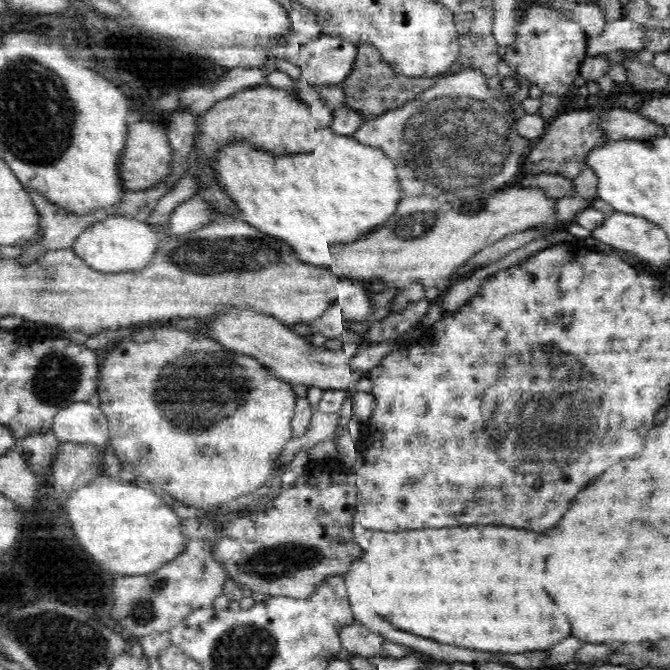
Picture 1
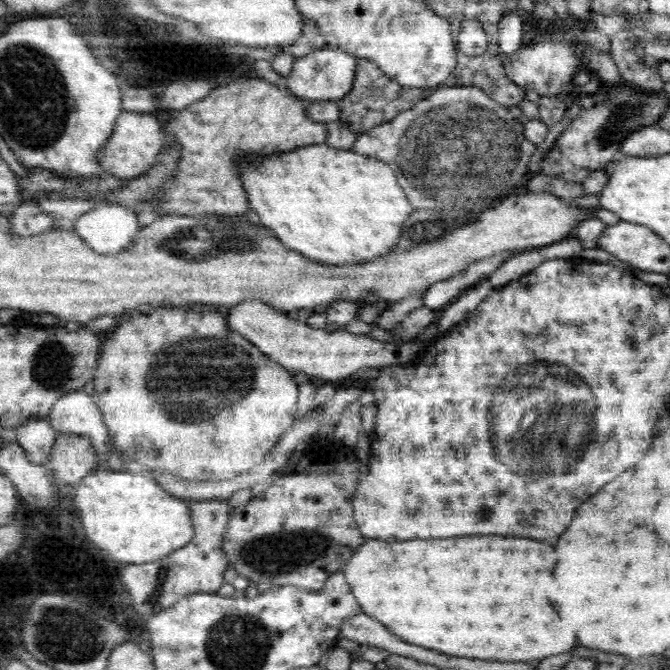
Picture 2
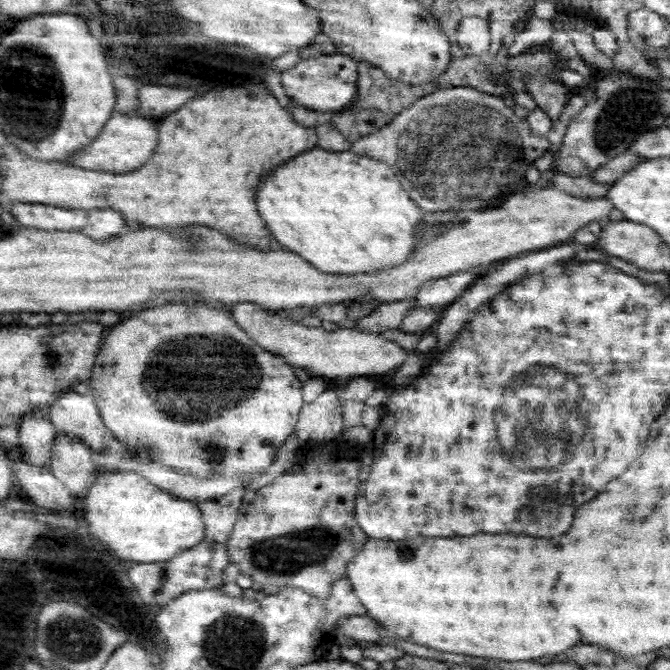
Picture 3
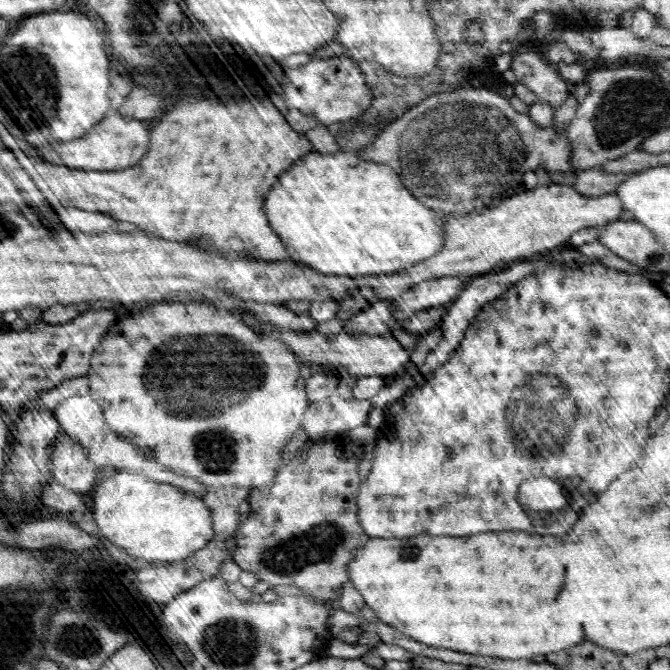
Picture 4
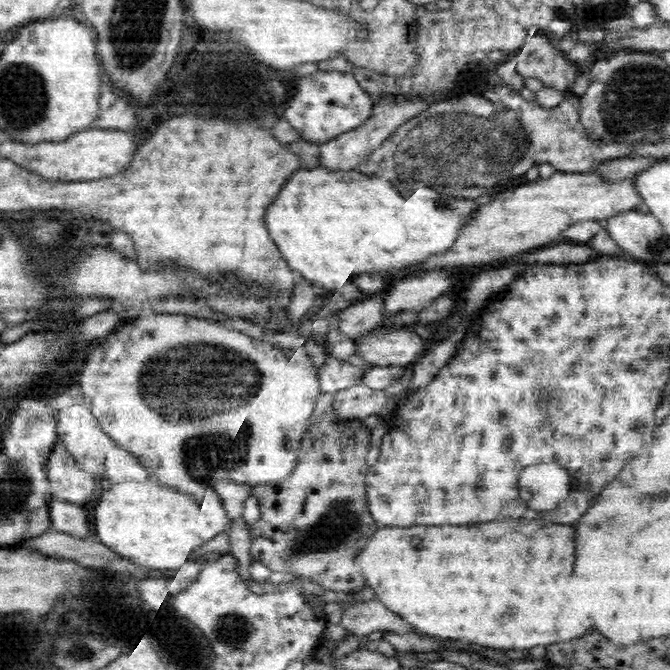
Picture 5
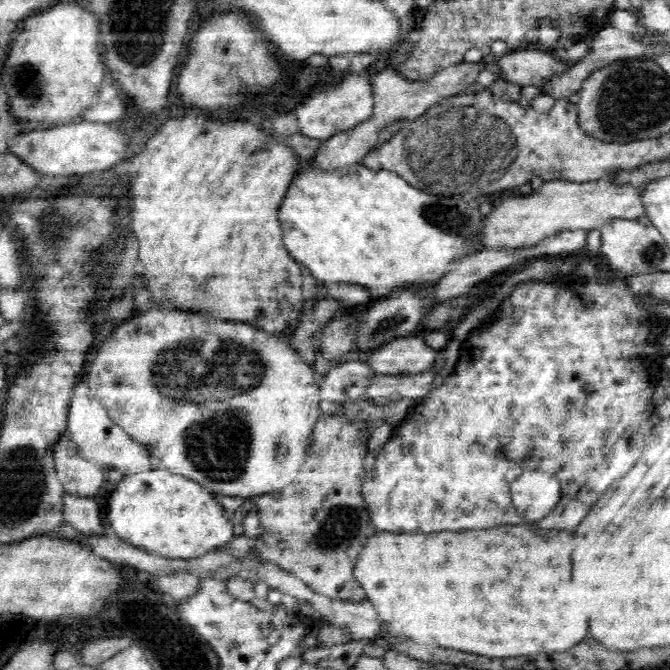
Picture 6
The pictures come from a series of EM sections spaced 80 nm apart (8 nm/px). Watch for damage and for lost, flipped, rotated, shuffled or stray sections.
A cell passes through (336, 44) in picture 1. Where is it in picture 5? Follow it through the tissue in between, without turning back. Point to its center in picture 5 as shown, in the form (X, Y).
(329, 104)

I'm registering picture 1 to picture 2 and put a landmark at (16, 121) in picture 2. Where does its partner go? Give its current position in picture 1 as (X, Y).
(18, 132)

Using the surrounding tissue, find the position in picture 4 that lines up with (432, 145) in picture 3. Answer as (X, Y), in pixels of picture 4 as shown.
(432, 145)

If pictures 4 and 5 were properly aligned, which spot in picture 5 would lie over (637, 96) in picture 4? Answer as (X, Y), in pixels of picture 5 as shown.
(643, 87)

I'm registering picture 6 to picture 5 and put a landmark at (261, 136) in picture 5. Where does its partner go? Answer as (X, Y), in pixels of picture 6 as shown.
(267, 127)

